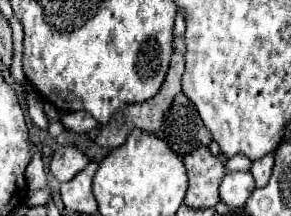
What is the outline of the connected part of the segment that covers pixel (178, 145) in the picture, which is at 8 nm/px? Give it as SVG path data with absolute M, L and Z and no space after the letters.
M184 93L174 99L172 107L166 111L164 125L156 135L166 139L166 143L180 157L192 153L198 147L208 147L212 141L212 135L204 127L194 103Z

